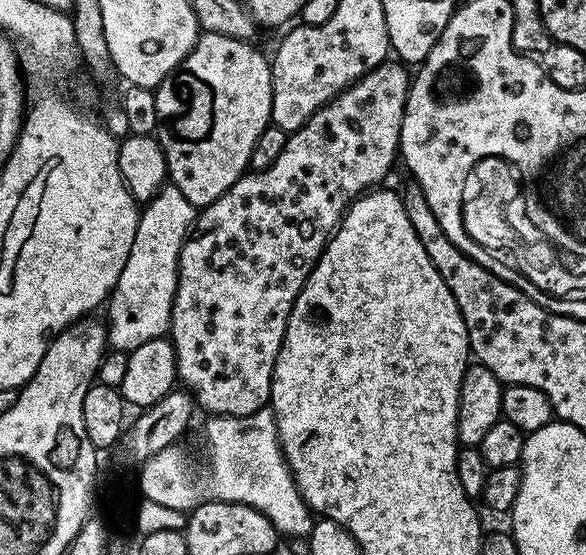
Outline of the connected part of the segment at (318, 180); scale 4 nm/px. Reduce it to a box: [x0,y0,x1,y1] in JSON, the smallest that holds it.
[169,63,413,416]

